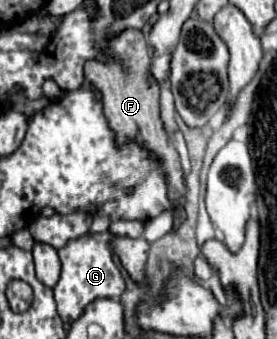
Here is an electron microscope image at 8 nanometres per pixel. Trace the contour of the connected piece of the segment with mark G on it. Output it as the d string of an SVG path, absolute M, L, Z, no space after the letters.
M110 232L86 234L78 240L70 240L66 248L58 250L62 262L62 276L54 288L58 314L64 322L74 322L82 316L84 308L98 298L120 298L124 292L124 278L114 264L114 252L110 252Z

